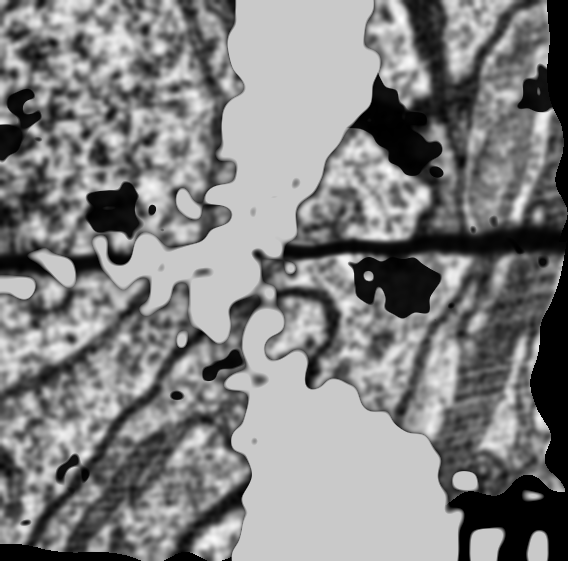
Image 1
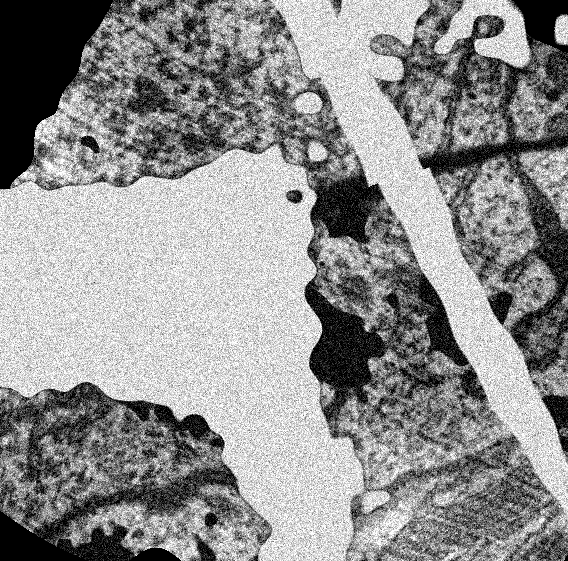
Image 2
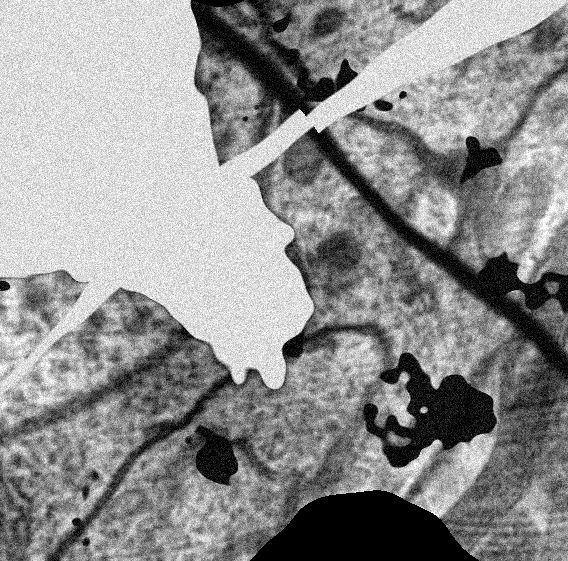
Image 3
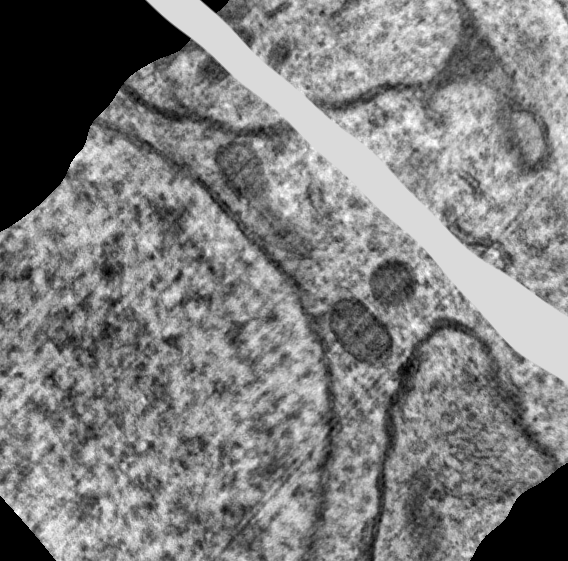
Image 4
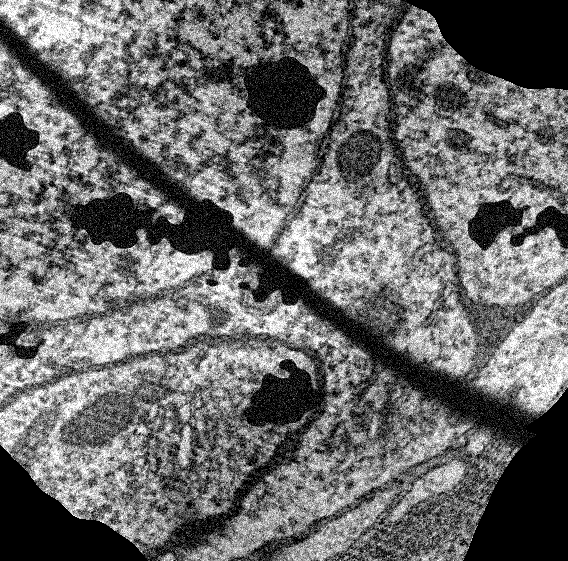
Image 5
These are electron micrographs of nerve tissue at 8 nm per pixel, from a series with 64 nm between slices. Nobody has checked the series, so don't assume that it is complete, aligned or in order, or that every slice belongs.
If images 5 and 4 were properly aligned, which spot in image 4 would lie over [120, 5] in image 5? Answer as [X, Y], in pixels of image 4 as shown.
[14, 333]

